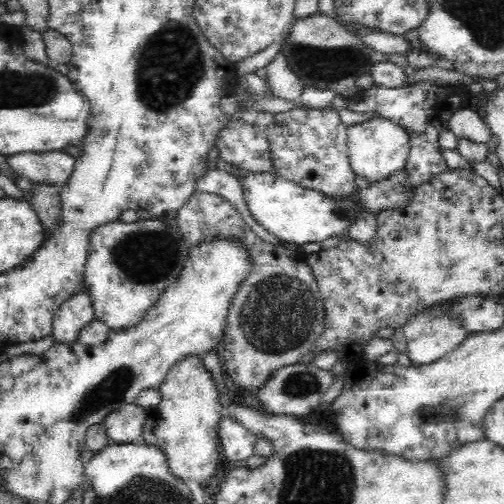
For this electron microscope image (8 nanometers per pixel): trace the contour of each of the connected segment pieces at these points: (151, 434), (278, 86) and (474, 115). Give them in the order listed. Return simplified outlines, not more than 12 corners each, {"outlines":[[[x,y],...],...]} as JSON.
{"outlines":[[[202,354],[170,368],[142,442],[205,485],[225,414]],[[280,50],[266,66],[272,96],[294,101],[303,84]],[[477,110],[454,111],[448,128],[458,137],[487,145],[492,129]]]}

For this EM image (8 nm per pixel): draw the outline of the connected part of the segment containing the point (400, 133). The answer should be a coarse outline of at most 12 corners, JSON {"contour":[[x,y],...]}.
{"contour":[[385,118],[347,128],[352,170],[368,182],[405,170],[408,132]]}

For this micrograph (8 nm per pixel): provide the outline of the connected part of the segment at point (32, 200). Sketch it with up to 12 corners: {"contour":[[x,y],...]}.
{"contour":[[30,183],[26,200],[46,232],[59,221],[60,188]]}

